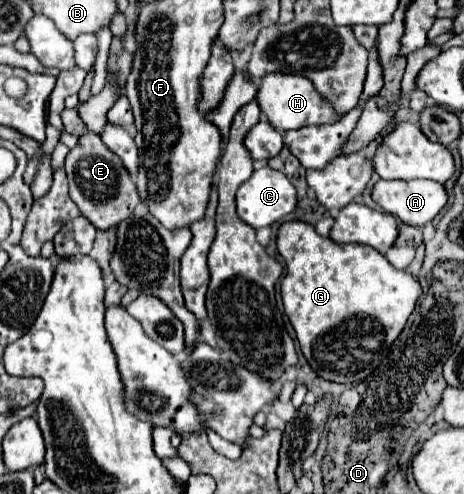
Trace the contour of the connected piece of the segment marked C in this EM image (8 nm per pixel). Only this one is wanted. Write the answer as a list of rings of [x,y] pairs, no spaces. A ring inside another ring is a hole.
[[[269,166],[255,170],[253,176],[247,182],[243,182],[237,190],[237,214],[241,220],[245,220],[253,228],[271,226],[273,222],[279,222],[289,212],[293,212],[295,206],[297,206],[295,186],[287,180],[285,174],[281,174]]]

